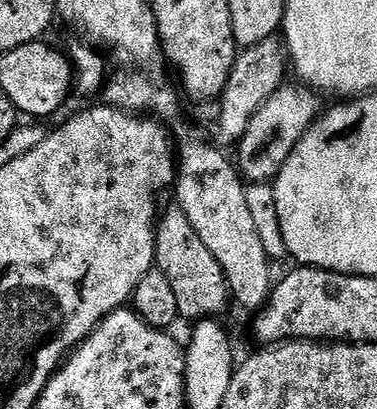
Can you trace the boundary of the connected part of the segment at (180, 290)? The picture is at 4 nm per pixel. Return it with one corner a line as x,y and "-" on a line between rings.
176,206
160,213
155,238
155,266
163,274
167,274
167,282
171,282
171,291
175,293
175,306
178,317
182,321
200,322
210,318
221,318
225,307
231,304
229,284
225,281
223,270
215,256
199,239
199,234
187,222
183,210

